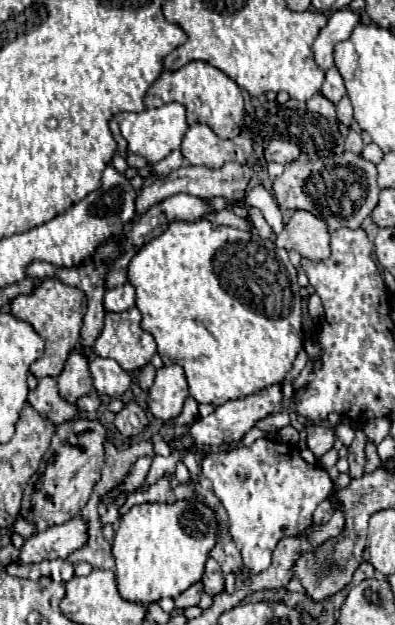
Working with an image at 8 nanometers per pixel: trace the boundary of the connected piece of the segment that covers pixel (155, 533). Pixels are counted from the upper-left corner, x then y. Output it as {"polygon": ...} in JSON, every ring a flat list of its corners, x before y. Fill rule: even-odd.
{"polygon":[[200,499,134,505,126,515,122,515,112,543,120,595,126,601,142,605,150,605,162,597,174,599,202,579,216,537,216,513]]}

